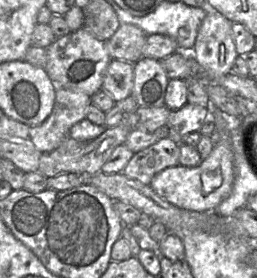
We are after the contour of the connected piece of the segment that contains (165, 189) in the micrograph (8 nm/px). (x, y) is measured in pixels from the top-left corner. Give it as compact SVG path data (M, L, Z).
M210 105L210 115L213 116L215 124L214 133L209 136L213 139L213 149L210 155L197 167L182 165L168 167L157 173L149 184L161 198L181 209L196 212L215 211L232 191L234 167L230 133L225 126L221 110L212 108Z

